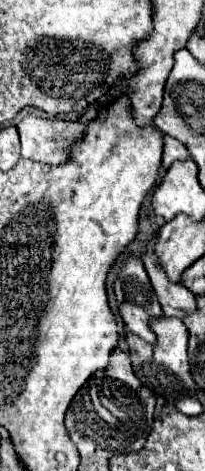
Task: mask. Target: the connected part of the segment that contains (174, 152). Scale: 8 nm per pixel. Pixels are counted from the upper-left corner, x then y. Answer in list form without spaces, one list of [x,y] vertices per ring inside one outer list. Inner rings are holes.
[[[163,136],[163,168],[169,168],[175,160],[185,160],[189,158],[189,152],[185,150],[185,146],[173,138],[173,136]]]

